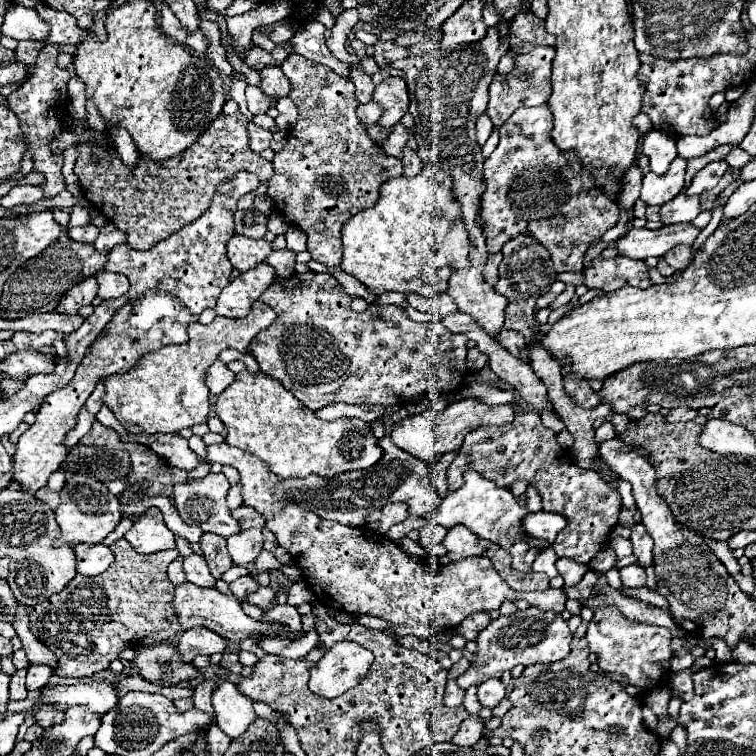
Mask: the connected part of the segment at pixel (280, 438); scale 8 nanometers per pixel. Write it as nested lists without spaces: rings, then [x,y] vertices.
[[[230,362],[228,368],[236,374],[234,382],[216,398],[216,414],[228,428],[226,442],[230,446],[236,446],[262,462],[268,464],[270,472],[280,478],[306,478],[310,474],[318,474],[324,478],[350,472],[350,470],[364,470],[374,466],[382,458],[382,448],[378,446],[378,440],[372,436],[370,424],[358,420],[358,418],[338,418],[332,422],[318,420],[308,408],[302,406],[298,398],[294,398],[288,390],[282,388],[282,384],[264,372],[252,374],[246,370],[242,362]]]

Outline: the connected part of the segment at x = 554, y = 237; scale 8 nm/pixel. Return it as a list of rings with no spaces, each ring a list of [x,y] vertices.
[[[546,104],[538,108],[518,108],[518,112],[514,112],[506,124],[502,124],[500,142],[484,160],[486,192],[482,194],[482,218],[486,222],[486,246],[488,252],[494,254],[500,252],[504,242],[522,232],[530,232],[536,238],[538,234],[544,234],[540,242],[550,252],[556,272],[578,272],[584,270],[582,258],[594,234],[604,234],[618,222],[618,206],[612,204],[612,200],[608,200],[600,188],[594,188],[592,176],[580,166],[578,160],[574,160],[576,156],[572,152],[558,152],[550,138],[550,128],[552,112]]]

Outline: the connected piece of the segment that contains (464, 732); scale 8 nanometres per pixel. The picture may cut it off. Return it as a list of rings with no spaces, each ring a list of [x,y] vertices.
[[[468,716],[466,720],[462,720],[460,724],[460,730],[456,732],[456,736],[452,738],[454,744],[458,746],[474,746],[484,734],[484,724],[482,724],[482,718],[480,716]]]

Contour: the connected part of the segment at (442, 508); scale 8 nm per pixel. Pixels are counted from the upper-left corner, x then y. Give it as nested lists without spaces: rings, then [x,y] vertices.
[[[468,470],[464,474],[464,484],[462,488],[450,492],[442,504],[438,506],[438,510],[432,514],[432,520],[436,520],[438,524],[442,524],[446,530],[454,528],[456,524],[466,526],[468,530],[472,530],[476,536],[486,538],[490,542],[496,542],[498,546],[502,546],[504,550],[508,550],[512,554],[512,566],[516,570],[522,572],[530,572],[530,566],[536,558],[536,554],[540,552],[534,546],[522,544],[522,538],[526,536],[524,530],[520,528],[520,520],[528,514],[526,502],[524,498],[516,500],[512,496],[512,492],[508,488],[498,488],[492,480],[482,478],[476,470]]]

